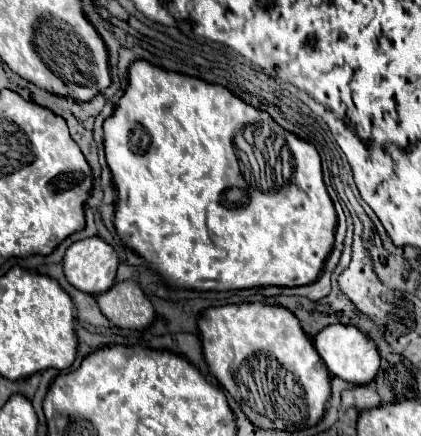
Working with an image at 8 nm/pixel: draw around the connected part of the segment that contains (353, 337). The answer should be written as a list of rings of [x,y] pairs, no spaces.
[[[331,324],[325,326],[313,340],[319,356],[323,358],[323,362],[327,364],[327,370],[337,376],[343,378],[351,384],[369,384],[377,370],[379,370],[379,352],[377,346],[371,338],[367,338],[359,328],[355,326],[345,326],[345,324]]]

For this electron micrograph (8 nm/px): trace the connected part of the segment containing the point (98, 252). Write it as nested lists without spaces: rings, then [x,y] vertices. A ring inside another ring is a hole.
[[[99,236],[73,242],[63,256],[63,270],[71,286],[87,294],[101,294],[115,282],[119,258]]]

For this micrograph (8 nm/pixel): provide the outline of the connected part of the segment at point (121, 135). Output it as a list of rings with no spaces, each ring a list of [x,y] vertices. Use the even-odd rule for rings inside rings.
[[[133,60],[129,66],[129,84],[121,96],[115,112],[103,122],[103,146],[107,166],[113,176],[117,190],[115,202],[115,228],[119,238],[145,258],[171,288],[183,290],[243,290],[259,286],[303,286],[315,282],[325,258],[331,252],[337,214],[327,194],[321,174],[321,158],[313,144],[297,138],[295,134],[281,128],[267,112],[261,112],[241,98],[231,94],[227,88],[209,84],[199,78],[191,78],[179,72],[169,72],[149,64],[147,60]],[[231,190],[239,190],[239,198],[229,198]]]

